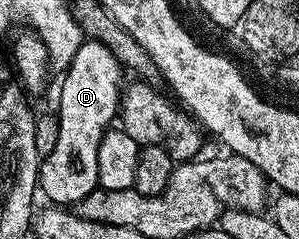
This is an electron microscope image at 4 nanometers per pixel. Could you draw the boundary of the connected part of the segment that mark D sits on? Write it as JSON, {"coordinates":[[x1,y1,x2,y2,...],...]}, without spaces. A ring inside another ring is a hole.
{"coordinates":[[85,39,63,73,58,109,58,142,49,156,42,160,38,177,39,191,43,195,45,192,53,205,67,205,67,200,79,202,97,191,100,182,98,150,105,132,118,116,122,91,120,72,122,65,106,45]]}

